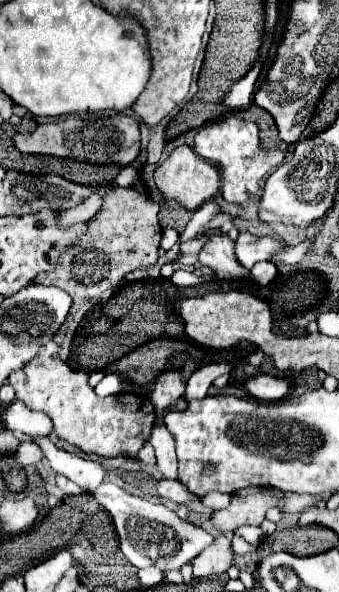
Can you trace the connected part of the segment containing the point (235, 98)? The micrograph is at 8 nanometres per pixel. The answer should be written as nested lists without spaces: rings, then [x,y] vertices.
[[[254,64],[254,68],[250,68],[246,72],[246,76],[242,76],[242,80],[238,80],[230,92],[222,98],[222,106],[230,108],[230,110],[240,110],[244,106],[250,104],[254,92],[256,92],[256,80],[260,76],[260,70],[262,70],[262,64]]]

